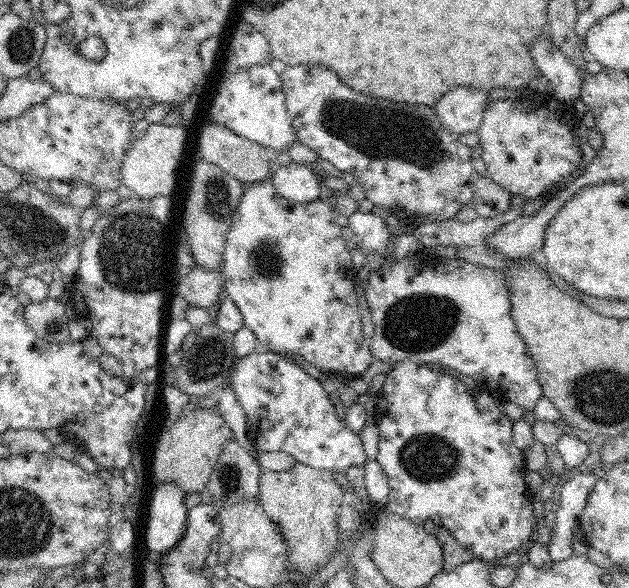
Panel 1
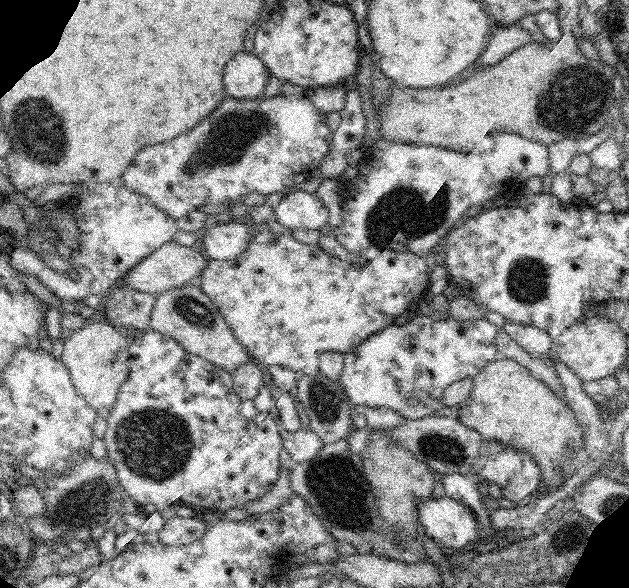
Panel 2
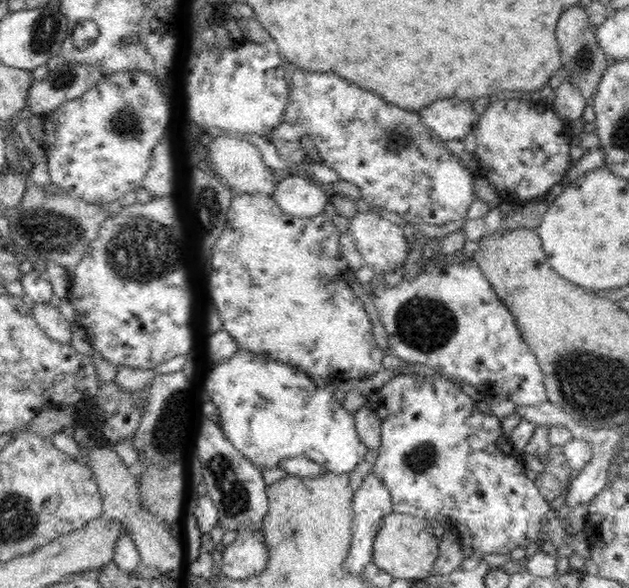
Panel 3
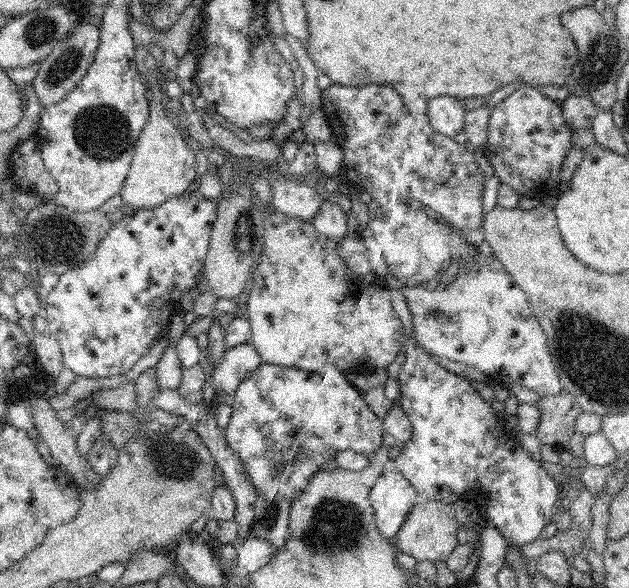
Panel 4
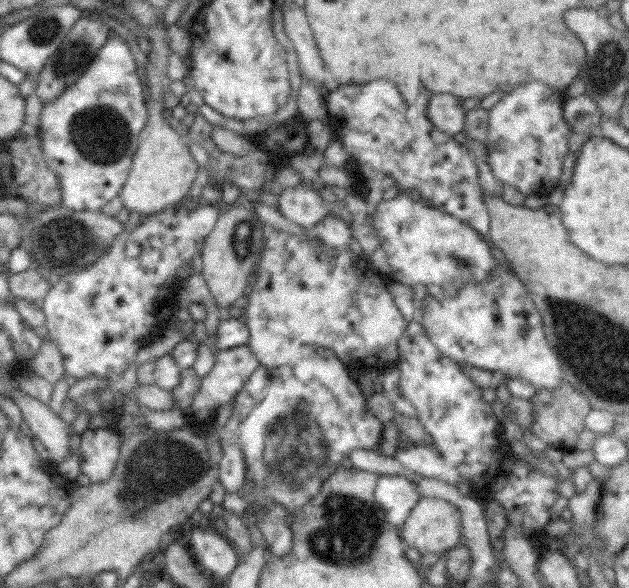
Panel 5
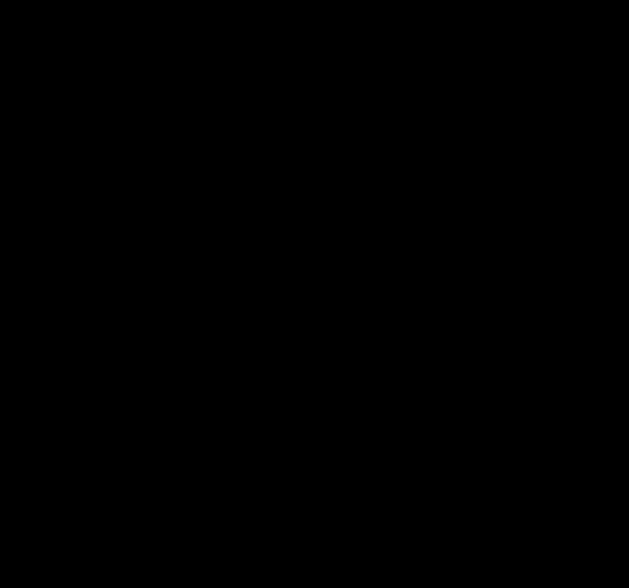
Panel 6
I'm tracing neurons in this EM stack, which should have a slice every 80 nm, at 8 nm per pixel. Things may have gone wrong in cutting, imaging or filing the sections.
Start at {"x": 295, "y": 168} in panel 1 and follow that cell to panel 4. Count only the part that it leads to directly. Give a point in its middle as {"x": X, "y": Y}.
{"x": 331, "y": 220}

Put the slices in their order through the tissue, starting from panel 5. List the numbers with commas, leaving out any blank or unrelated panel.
5, 4, 3, 2, 1

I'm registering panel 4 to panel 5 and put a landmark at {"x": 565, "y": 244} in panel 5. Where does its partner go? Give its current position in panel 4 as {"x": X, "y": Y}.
{"x": 562, "y": 246}

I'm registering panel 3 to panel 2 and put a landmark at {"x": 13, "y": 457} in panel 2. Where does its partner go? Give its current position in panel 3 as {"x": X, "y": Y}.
{"x": 37, "y": 143}

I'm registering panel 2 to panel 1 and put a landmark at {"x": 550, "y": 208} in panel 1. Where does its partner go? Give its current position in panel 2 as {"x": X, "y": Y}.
{"x": 373, "y": 57}

